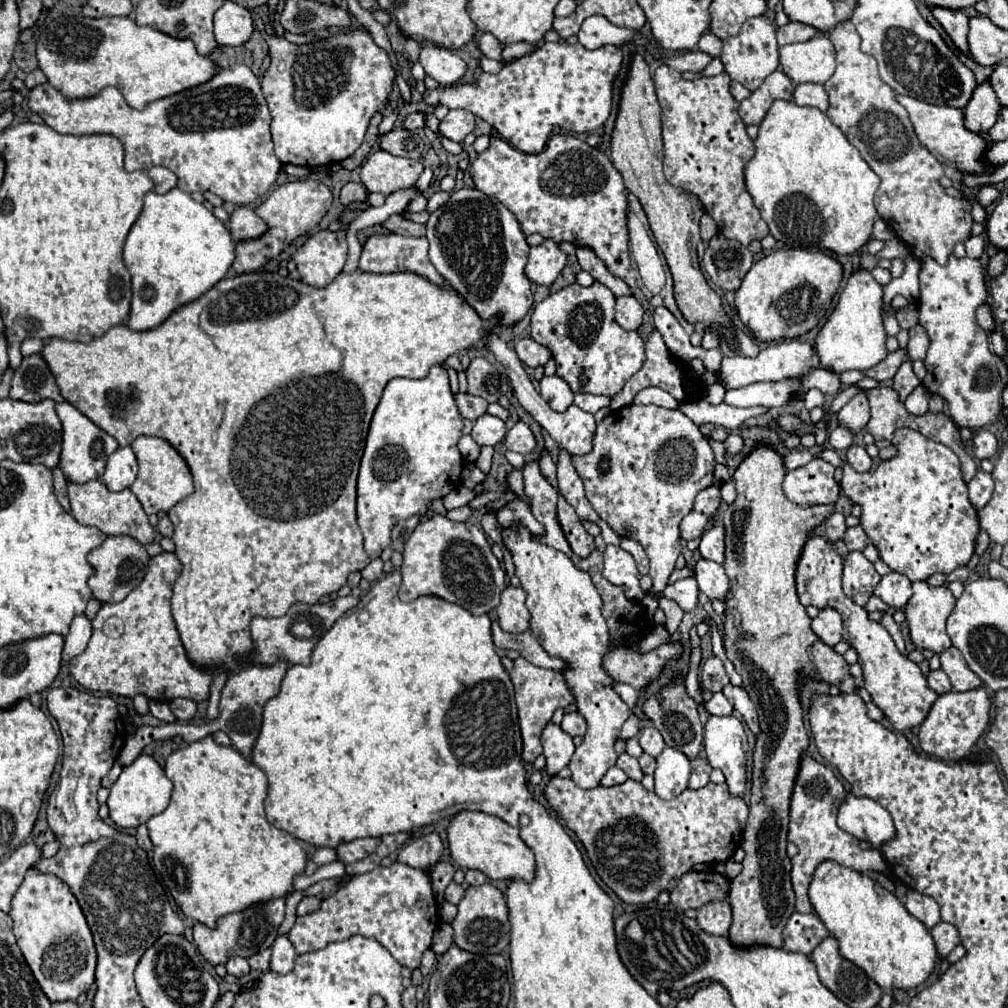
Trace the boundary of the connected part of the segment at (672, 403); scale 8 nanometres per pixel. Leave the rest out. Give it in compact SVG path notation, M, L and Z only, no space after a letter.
M654 386L640 390L632 402L634 404L656 404L656 406L664 406L664 408L678 408L676 398L670 398L668 392L664 392L662 388L654 388Z

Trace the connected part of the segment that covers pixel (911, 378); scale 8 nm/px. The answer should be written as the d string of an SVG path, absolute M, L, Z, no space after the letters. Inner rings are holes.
M906 360L892 380L894 380L894 388L900 394L900 400L906 400L906 396L920 384L920 380L916 378L916 374L912 370L912 360Z

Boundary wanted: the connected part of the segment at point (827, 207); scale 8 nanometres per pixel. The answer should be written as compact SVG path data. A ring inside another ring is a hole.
M776 100L760 124L760 132L754 144L756 154L744 170L746 188L776 240L790 248L830 250L834 254L854 254L864 244L868 244L872 238L872 224L876 220L874 192L878 190L880 178L870 170L858 150L824 112L818 108Z

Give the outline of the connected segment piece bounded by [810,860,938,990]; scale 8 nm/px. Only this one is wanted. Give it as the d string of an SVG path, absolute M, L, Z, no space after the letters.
M826 860L816 868L810 902L828 932L840 942L840 954L860 966L882 990L916 988L934 972L938 952L930 930L872 878Z

